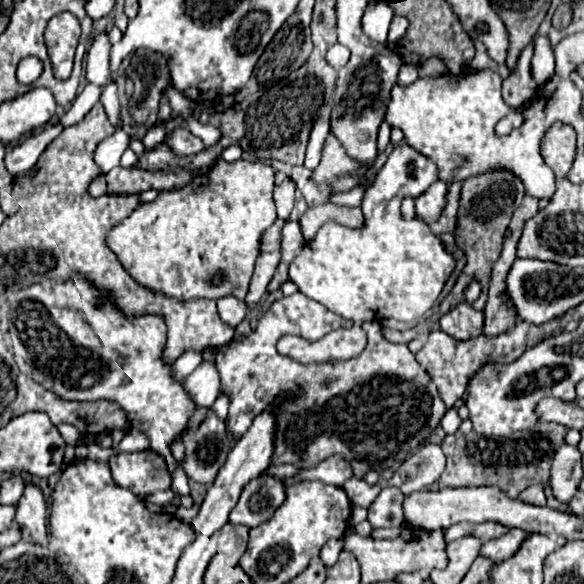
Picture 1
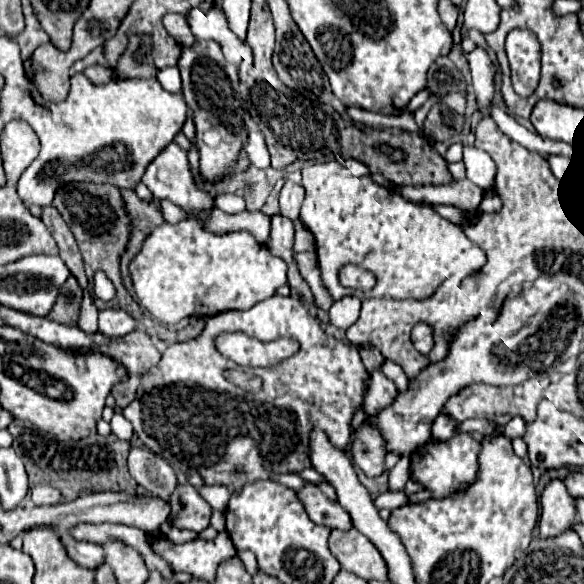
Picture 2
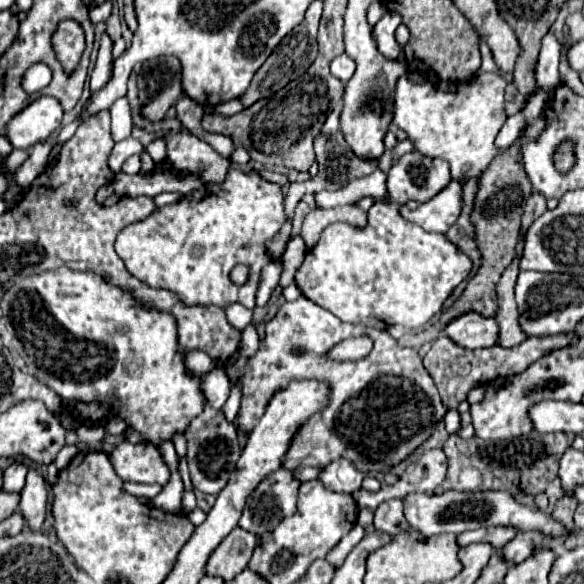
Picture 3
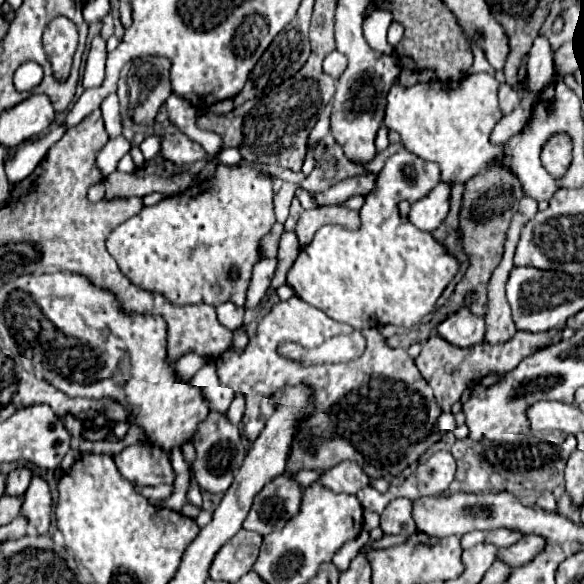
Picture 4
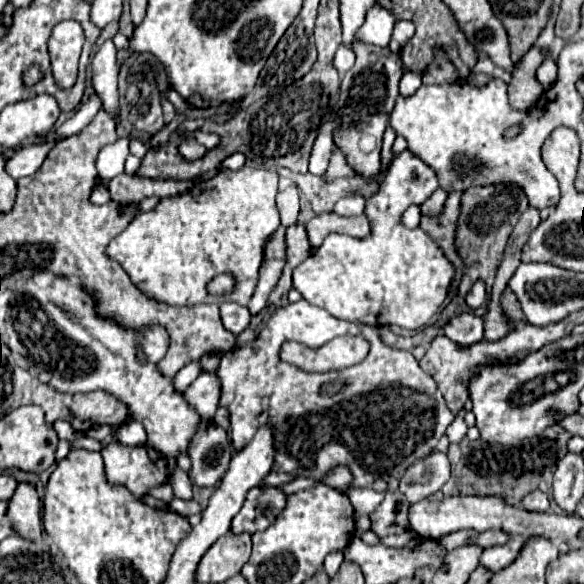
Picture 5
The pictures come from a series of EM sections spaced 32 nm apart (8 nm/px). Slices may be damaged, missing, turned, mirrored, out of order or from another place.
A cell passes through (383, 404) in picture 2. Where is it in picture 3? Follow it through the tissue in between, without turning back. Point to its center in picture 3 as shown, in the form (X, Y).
(216, 386)

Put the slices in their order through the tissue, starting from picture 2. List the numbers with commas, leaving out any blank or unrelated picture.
2, 5, 1, 4, 3

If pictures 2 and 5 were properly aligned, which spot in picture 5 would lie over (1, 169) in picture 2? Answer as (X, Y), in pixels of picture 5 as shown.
(577, 175)

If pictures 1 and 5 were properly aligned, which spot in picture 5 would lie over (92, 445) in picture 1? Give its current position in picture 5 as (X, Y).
(87, 438)

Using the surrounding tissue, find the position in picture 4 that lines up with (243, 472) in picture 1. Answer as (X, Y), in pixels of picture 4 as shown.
(255, 480)

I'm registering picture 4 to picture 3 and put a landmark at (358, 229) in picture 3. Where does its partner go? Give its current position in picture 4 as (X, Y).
(351, 228)

